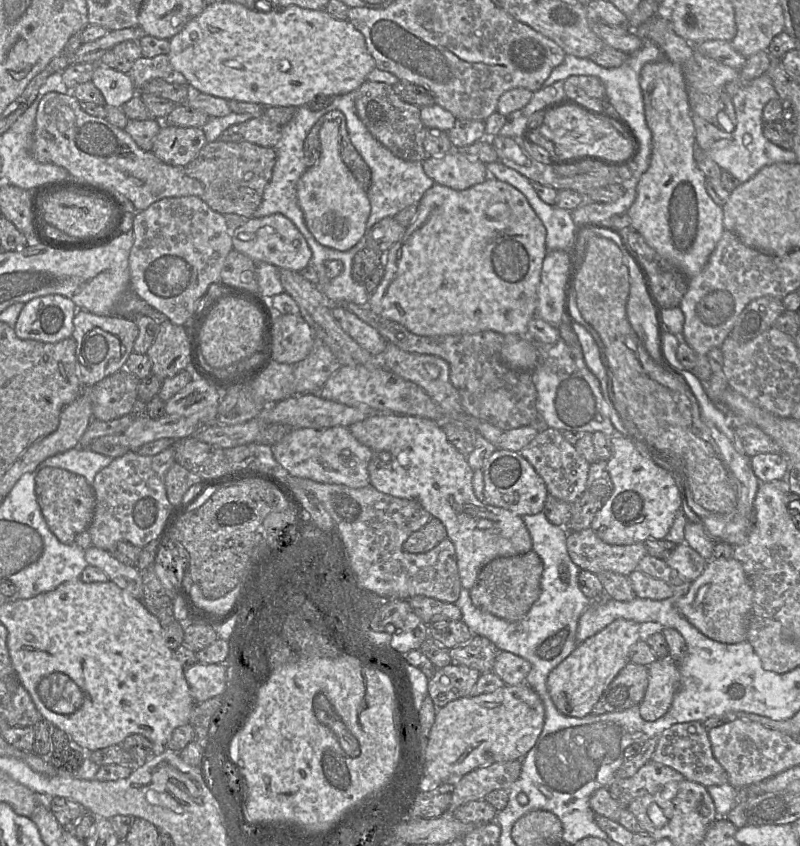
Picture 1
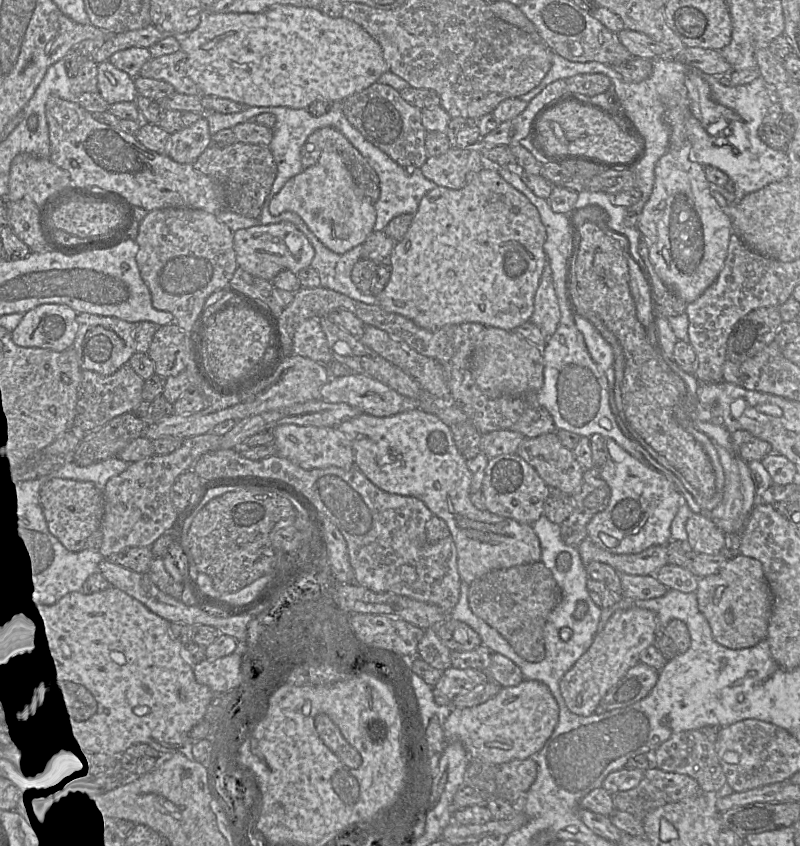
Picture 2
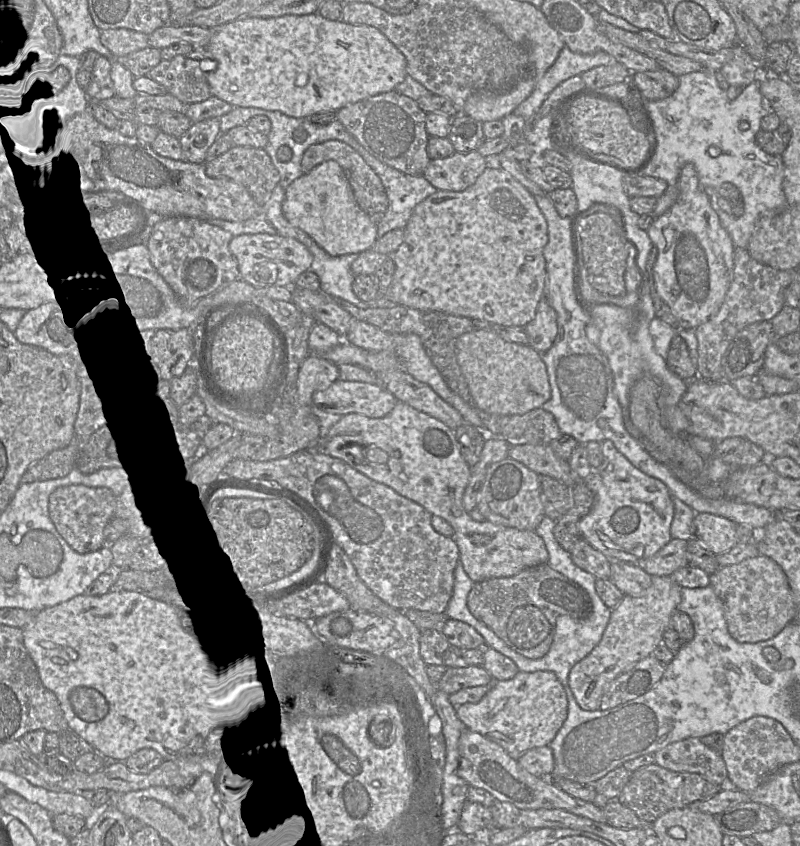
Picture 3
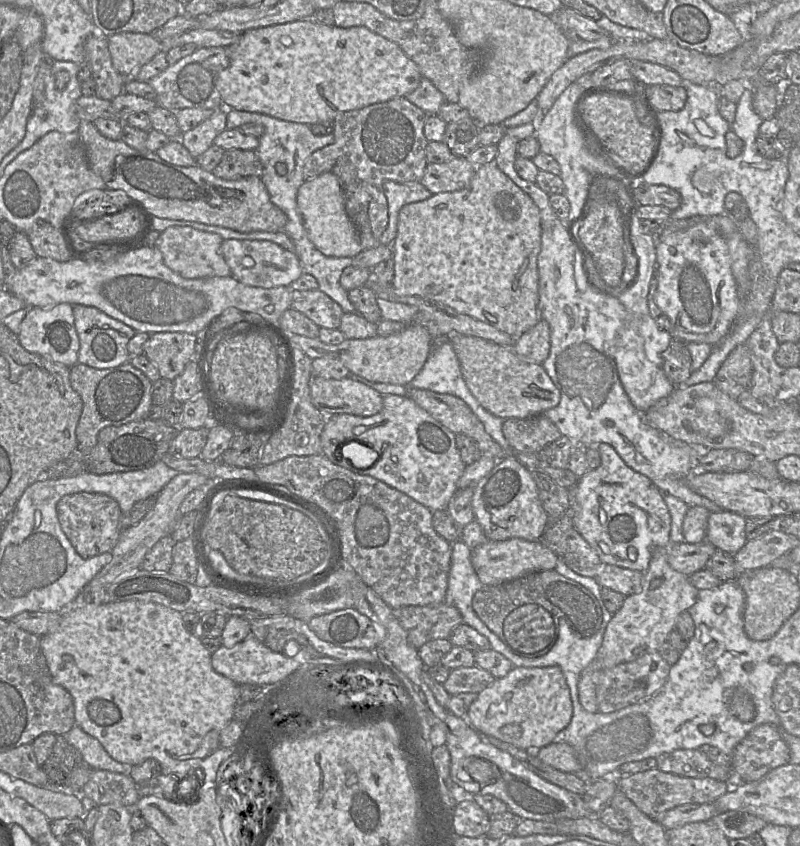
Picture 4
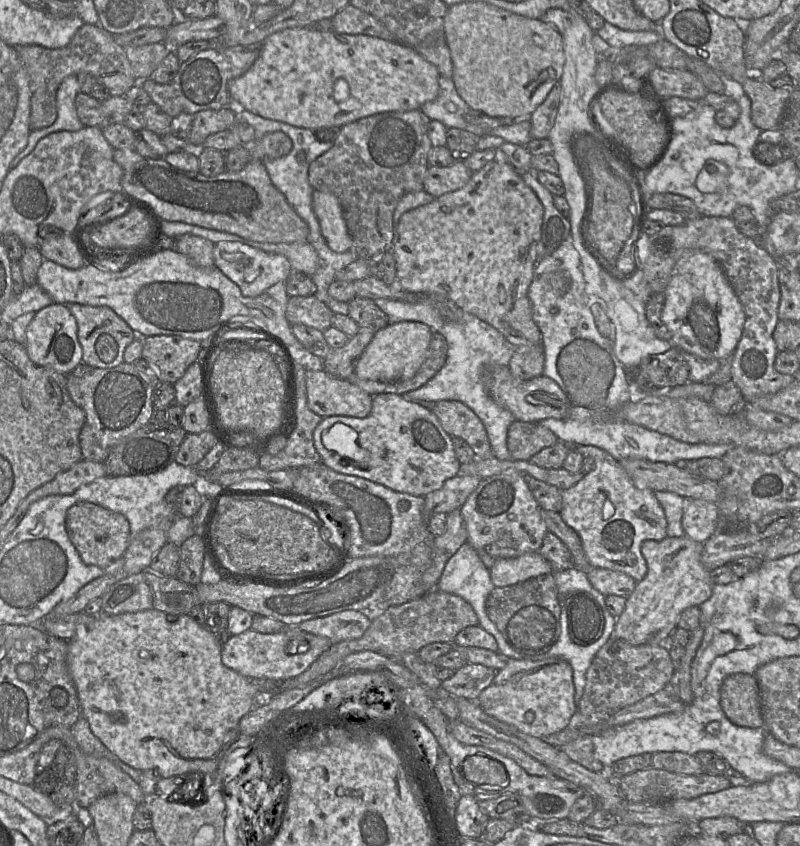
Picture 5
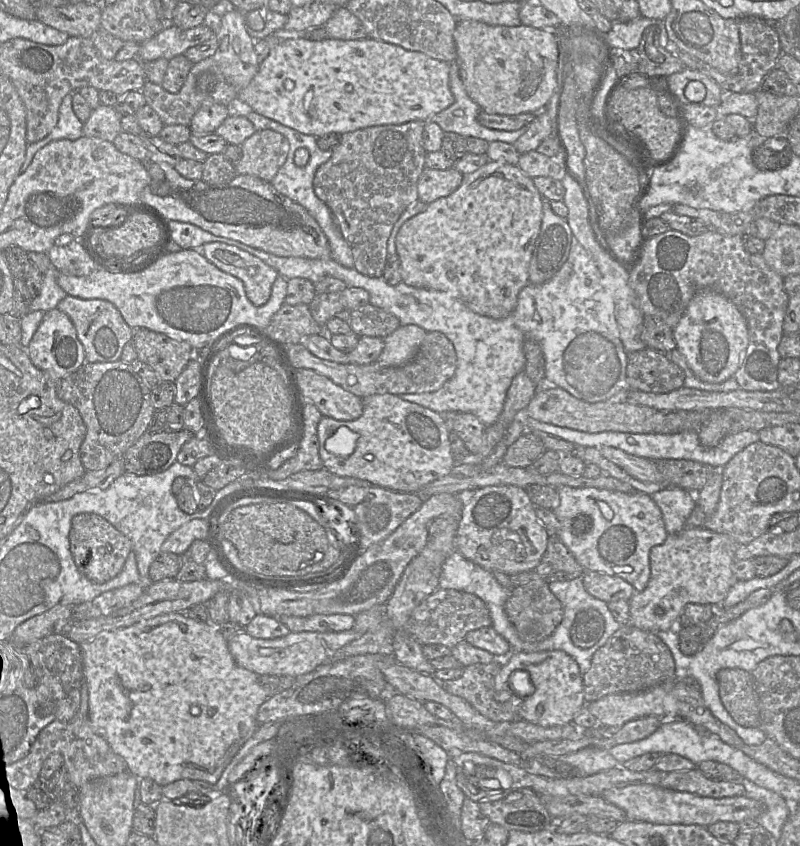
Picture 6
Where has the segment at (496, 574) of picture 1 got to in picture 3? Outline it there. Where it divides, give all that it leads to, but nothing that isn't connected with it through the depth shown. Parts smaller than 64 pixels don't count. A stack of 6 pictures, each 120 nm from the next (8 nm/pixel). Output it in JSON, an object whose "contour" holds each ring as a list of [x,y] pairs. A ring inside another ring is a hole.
{"contour":[[[540,564],[526,568],[513,576],[491,578],[474,583],[468,594],[467,605],[471,614],[490,628],[511,649],[527,658],[540,659],[548,653],[552,645],[557,618],[568,616],[578,624],[588,625],[593,616],[589,616],[592,614],[590,604],[588,610],[585,608],[585,602],[591,603],[591,601],[587,591],[579,584],[554,570],[548,564]]]}

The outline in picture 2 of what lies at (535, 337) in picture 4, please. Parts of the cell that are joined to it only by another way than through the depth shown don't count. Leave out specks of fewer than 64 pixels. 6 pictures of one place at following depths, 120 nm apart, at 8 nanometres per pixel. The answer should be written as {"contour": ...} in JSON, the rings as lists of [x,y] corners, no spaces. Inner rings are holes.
{"contour":[[[546,264],[534,297],[534,311],[530,318],[542,333],[550,338],[560,322],[561,313],[552,273]]]}

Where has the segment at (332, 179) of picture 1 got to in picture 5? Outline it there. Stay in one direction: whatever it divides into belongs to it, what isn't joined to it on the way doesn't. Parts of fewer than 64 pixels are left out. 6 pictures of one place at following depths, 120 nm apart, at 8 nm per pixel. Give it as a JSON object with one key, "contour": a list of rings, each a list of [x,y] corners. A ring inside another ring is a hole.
{"contour":[[[314,190],[312,207],[329,248],[337,253],[349,251],[352,238],[338,198],[330,192]]]}

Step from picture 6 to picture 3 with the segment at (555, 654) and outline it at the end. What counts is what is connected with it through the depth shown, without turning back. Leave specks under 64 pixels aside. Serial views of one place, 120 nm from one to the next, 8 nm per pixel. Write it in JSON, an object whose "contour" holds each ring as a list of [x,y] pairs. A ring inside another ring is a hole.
{"contour":[[[520,671],[510,680],[495,681],[480,702],[462,704],[456,714],[467,729],[497,743],[517,760],[531,749],[550,745],[567,719],[568,701],[553,672]]]}

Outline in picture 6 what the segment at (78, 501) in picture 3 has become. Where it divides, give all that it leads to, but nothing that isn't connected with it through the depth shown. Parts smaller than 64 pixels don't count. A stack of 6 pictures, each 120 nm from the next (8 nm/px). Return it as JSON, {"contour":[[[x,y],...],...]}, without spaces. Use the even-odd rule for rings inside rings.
{"contour":[[[80,513],[71,520],[70,551],[78,570],[90,581],[102,584],[117,576],[132,551],[130,540],[107,520],[93,513]]]}

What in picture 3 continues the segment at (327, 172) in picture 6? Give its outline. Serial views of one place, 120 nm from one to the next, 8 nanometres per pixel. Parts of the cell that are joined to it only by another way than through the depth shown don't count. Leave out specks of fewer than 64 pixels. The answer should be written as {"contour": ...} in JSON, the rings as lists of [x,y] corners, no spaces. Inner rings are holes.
{"contour":[[[393,90],[341,108],[336,119],[381,162],[409,175],[421,175],[431,160],[427,152],[426,115],[415,100]],[[328,140],[308,147],[301,161],[302,171],[303,173],[308,173],[320,163],[328,160],[334,160],[342,167],[352,188],[357,204],[378,224],[388,206],[387,194],[379,176],[351,146],[340,140]]]}

